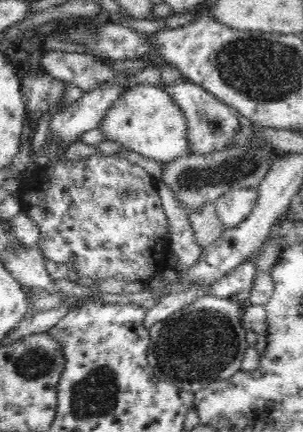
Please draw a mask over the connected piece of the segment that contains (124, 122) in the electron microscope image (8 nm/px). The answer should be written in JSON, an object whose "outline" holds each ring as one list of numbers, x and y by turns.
{"outline":[[140,83,121,94,109,107,99,128,105,134,105,140,117,141,127,149,141,156,161,163,169,163,190,150,189,127,185,113,160,86]]}

